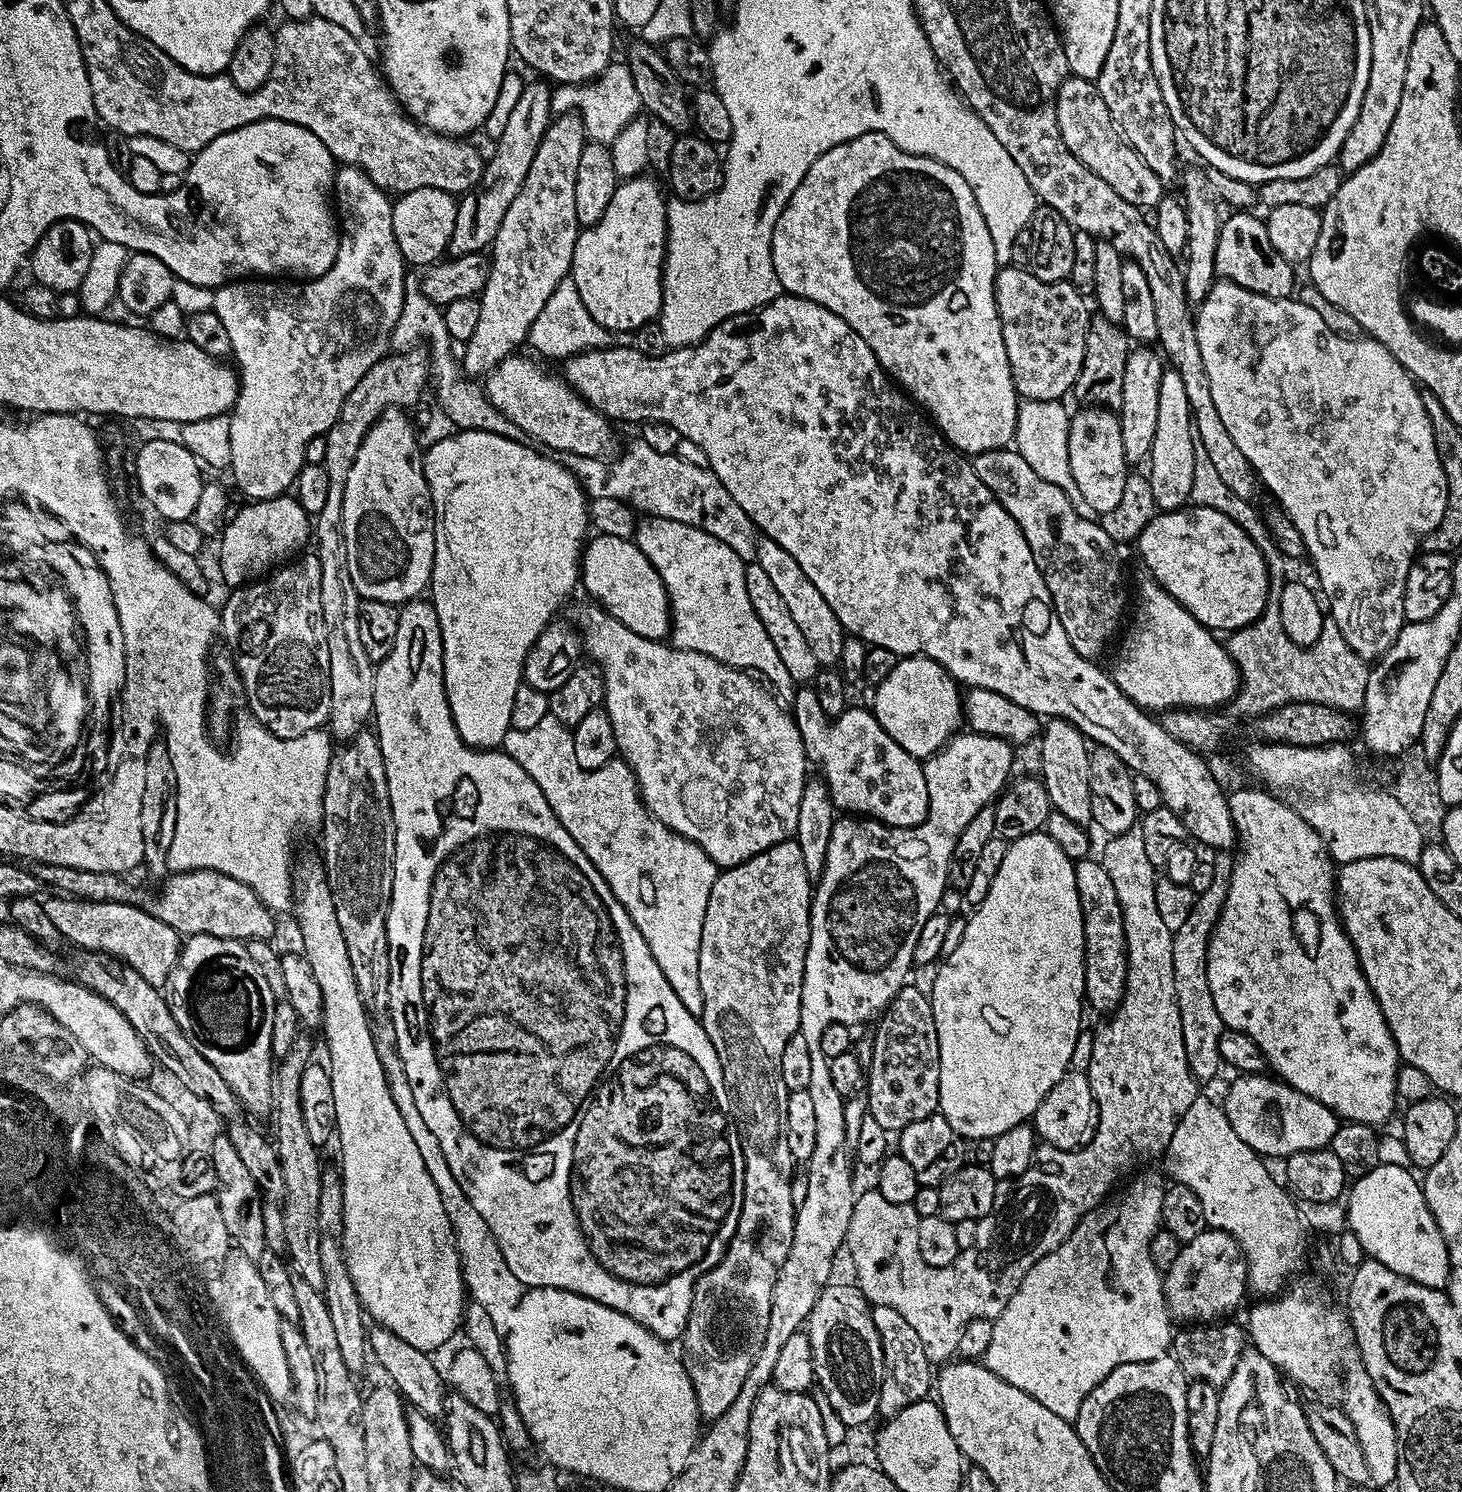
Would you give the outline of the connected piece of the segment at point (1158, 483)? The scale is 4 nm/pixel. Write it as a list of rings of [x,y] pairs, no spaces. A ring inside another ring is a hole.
[[[1171,366],[1165,367],[1164,373],[1161,374],[1161,386],[1158,388],[1158,424],[1155,427],[1153,446],[1148,452],[1146,459],[1146,475],[1150,484],[1150,494],[1154,496],[1154,502],[1160,512],[1174,512],[1177,508],[1183,508],[1190,500],[1190,486],[1194,484],[1194,429],[1192,426],[1192,411],[1190,410],[1190,402],[1186,402],[1186,389],[1183,386],[1182,378],[1178,375],[1178,370],[1174,370]]]

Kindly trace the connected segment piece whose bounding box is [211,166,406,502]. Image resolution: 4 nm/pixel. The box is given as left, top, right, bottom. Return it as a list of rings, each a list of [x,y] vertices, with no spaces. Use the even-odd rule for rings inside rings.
[[[347,166],[337,167],[336,170],[336,182],[334,185],[334,212],[338,217],[338,227],[340,229],[340,245],[338,246],[338,254],[334,258],[334,266],[330,266],[330,270],[326,270],[326,274],[309,279],[307,282],[288,282],[292,284],[280,284],[284,282],[277,282],[272,278],[236,278],[231,282],[220,285],[219,288],[215,289],[212,293],[212,306],[211,311],[218,314],[218,318],[222,318],[222,326],[226,326],[226,330],[230,337],[230,346],[232,347],[231,355],[236,356],[234,359],[235,367],[238,369],[238,379],[240,381],[240,393],[236,395],[236,404],[232,407],[232,411],[228,416],[230,422],[230,458],[232,463],[230,465],[230,473],[236,479],[236,484],[240,487],[240,492],[249,501],[255,502],[257,500],[273,500],[276,496],[285,495],[295,485],[296,476],[300,472],[300,468],[305,464],[304,453],[306,451],[306,444],[308,440],[314,439],[315,436],[323,436],[325,432],[330,430],[330,426],[334,426],[334,422],[338,418],[338,414],[342,410],[342,406],[346,402],[346,398],[350,394],[350,390],[354,390],[354,386],[358,386],[358,382],[362,382],[362,378],[367,372],[375,366],[379,360],[383,360],[385,356],[389,355],[390,345],[392,343],[392,331],[395,328],[395,324],[398,322],[399,314],[402,313],[404,304],[404,289],[406,287],[406,280],[404,280],[404,271],[406,271],[406,265],[402,254],[398,250],[398,242],[394,242],[394,226],[392,222],[392,205],[393,201],[390,199],[389,193],[385,192],[384,189],[379,188],[374,182],[370,182],[370,178],[360,168],[349,168]]]

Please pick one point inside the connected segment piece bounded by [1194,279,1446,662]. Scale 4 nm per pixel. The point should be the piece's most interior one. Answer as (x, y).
(1334, 426)

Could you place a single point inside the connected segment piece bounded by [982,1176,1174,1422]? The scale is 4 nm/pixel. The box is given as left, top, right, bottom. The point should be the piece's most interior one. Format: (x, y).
(1096, 1302)

